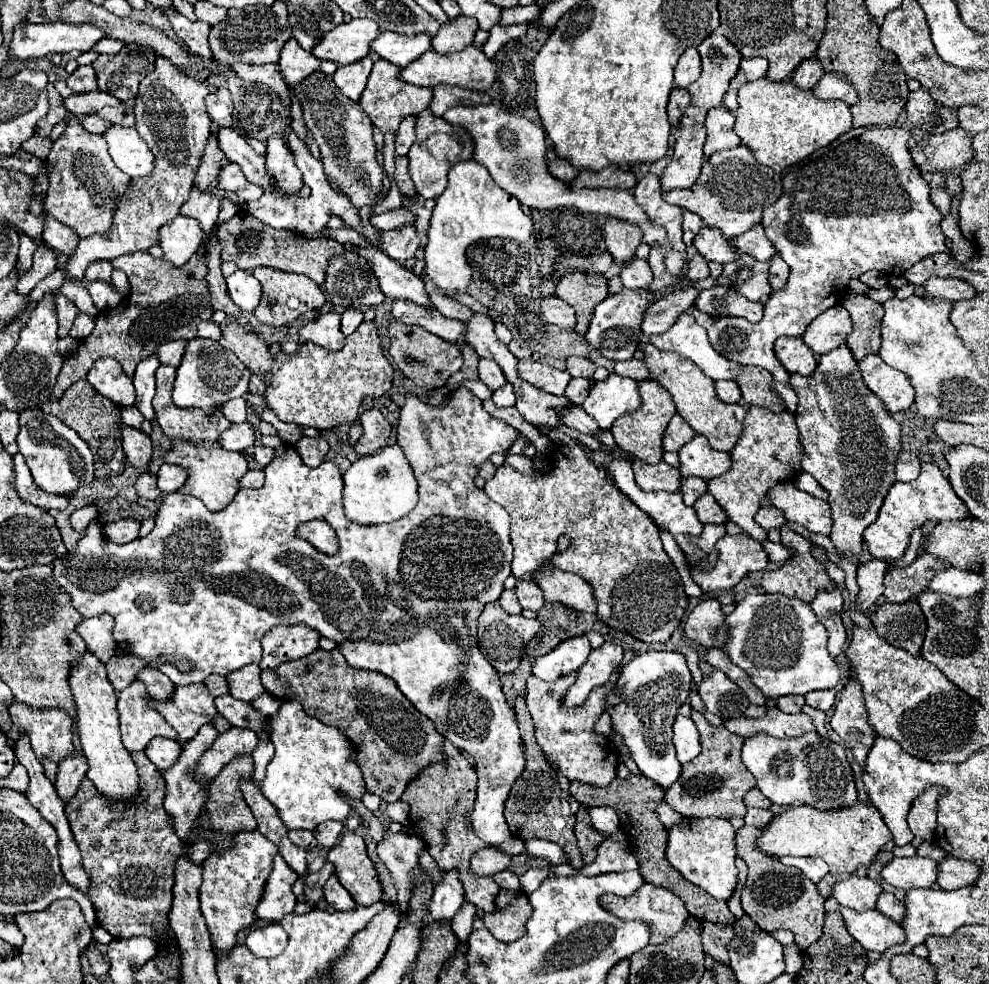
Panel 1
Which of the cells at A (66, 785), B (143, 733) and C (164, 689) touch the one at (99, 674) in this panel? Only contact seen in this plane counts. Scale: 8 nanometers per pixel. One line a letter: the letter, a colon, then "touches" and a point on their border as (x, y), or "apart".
A: touches (86, 761)
B: touches (119, 725)
C: apart

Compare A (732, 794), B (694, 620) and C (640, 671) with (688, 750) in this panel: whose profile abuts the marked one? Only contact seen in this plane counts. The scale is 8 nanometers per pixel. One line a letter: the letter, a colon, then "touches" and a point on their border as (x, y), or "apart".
A: touches (699, 740)
B: apart
C: touches (673, 741)

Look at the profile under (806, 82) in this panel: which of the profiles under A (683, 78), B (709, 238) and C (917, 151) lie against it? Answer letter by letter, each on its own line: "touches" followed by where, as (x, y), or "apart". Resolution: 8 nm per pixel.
A: apart
B: apart
C: apart

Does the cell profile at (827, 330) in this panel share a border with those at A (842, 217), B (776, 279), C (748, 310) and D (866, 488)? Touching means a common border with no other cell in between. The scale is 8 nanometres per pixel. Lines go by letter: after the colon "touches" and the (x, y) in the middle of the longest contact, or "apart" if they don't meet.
A: touches (819, 315)
B: apart
C: apart
D: touches (831, 349)

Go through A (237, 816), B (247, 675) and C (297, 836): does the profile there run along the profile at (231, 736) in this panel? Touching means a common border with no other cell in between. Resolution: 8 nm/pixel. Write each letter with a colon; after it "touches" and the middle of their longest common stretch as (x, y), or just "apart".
A: touches (228, 763)
B: apart
C: apart

